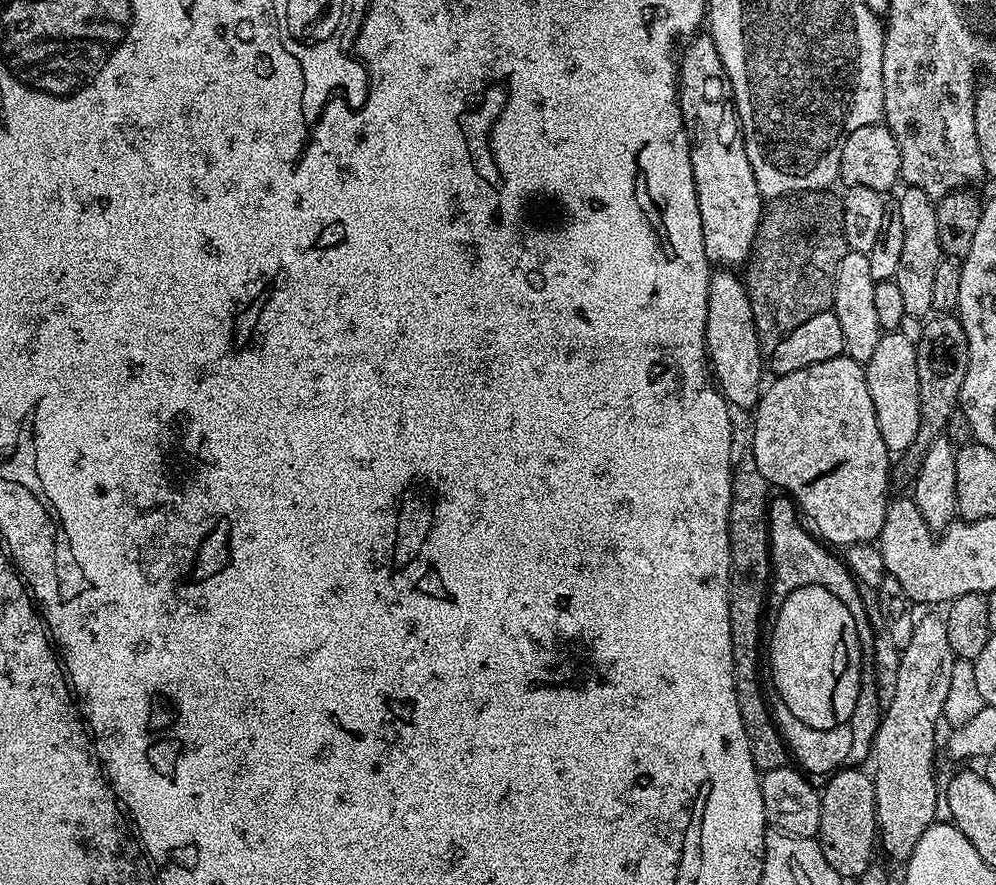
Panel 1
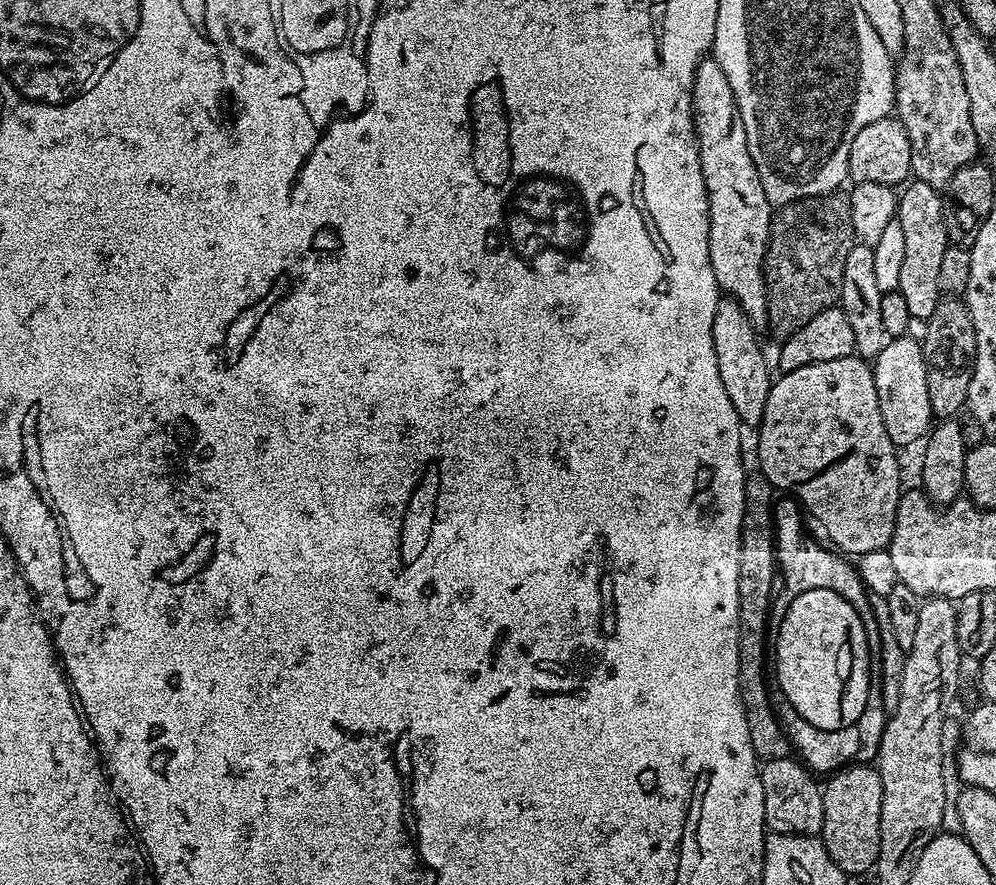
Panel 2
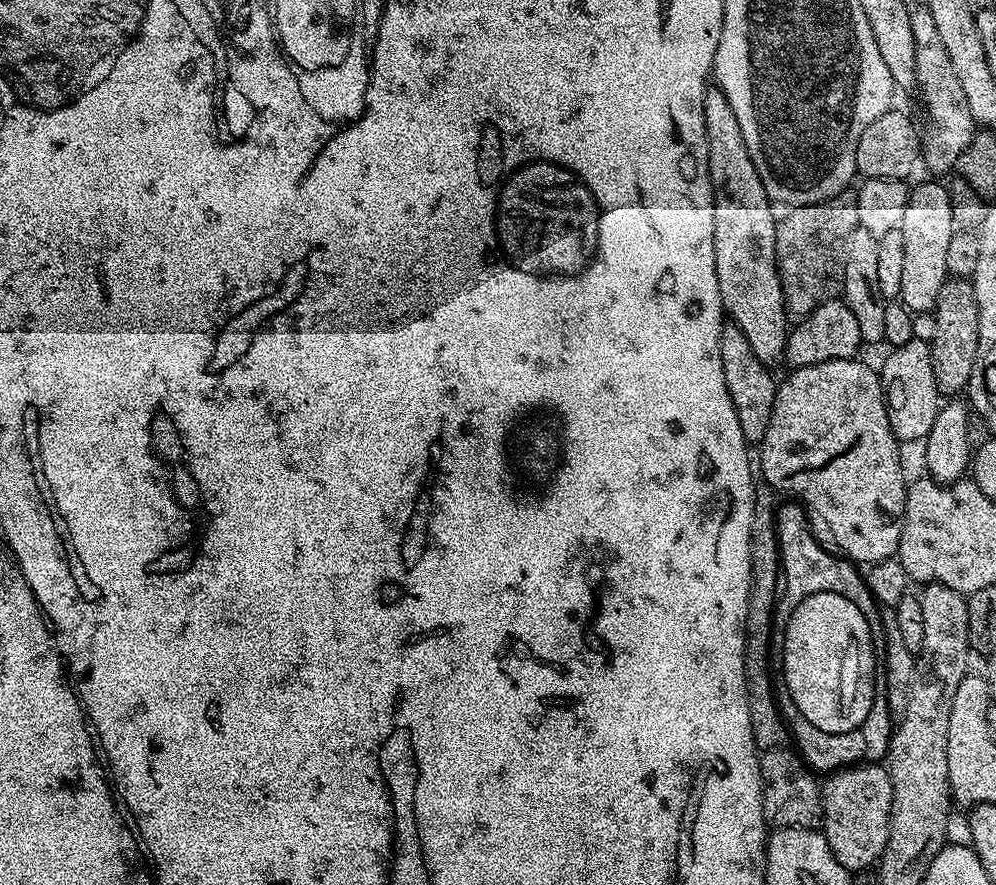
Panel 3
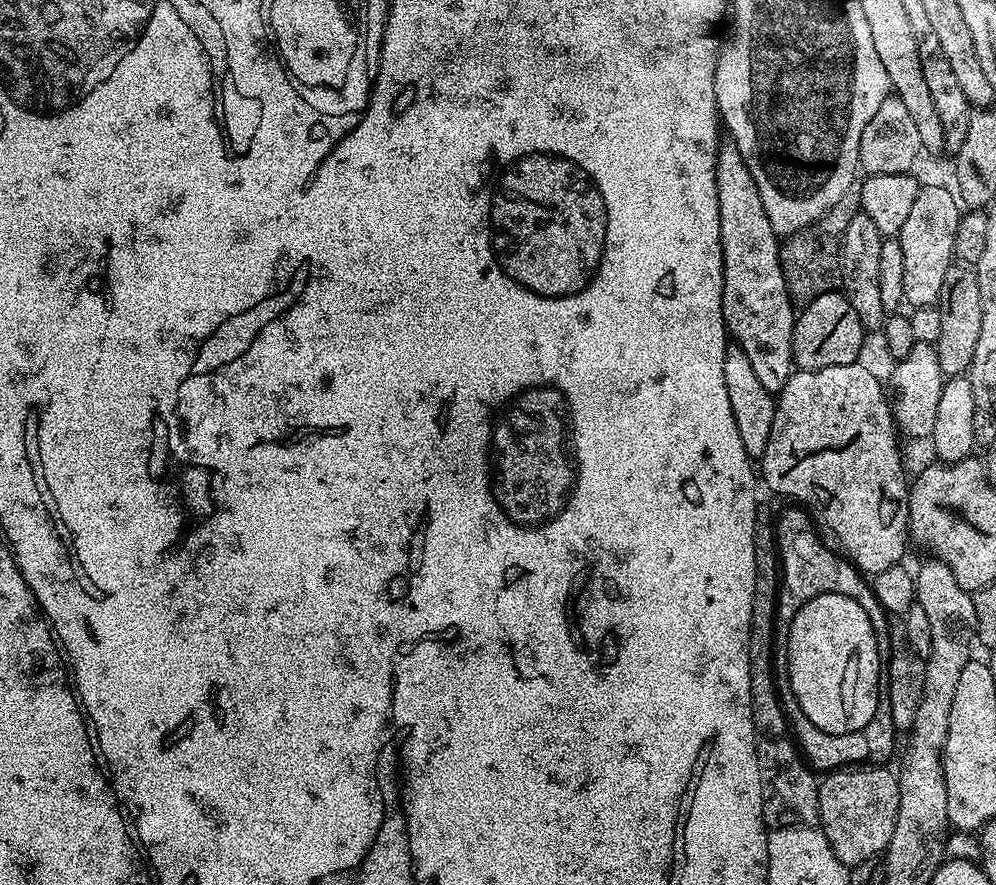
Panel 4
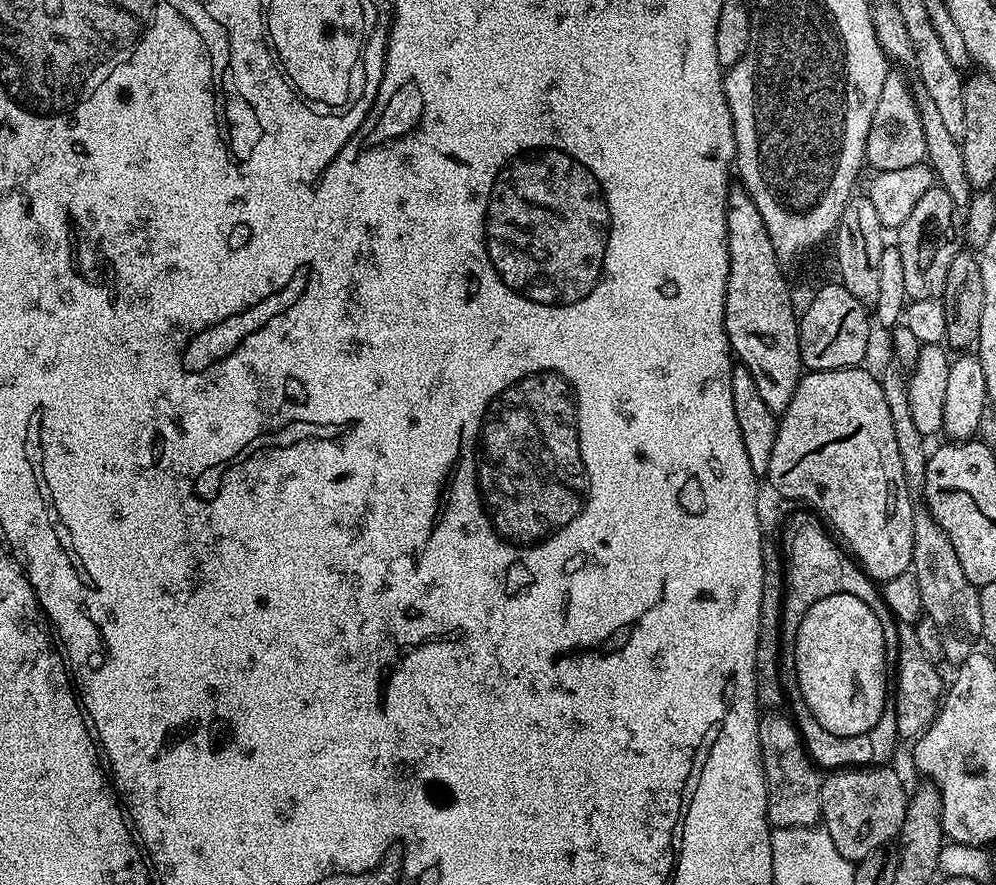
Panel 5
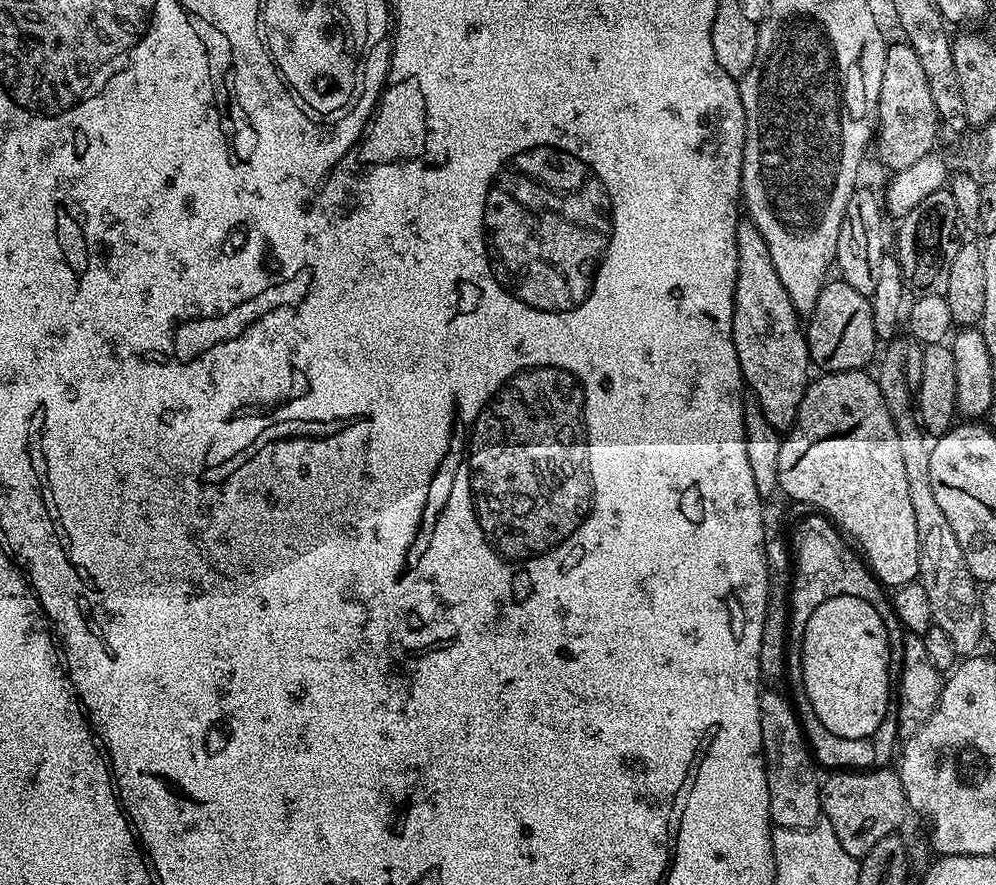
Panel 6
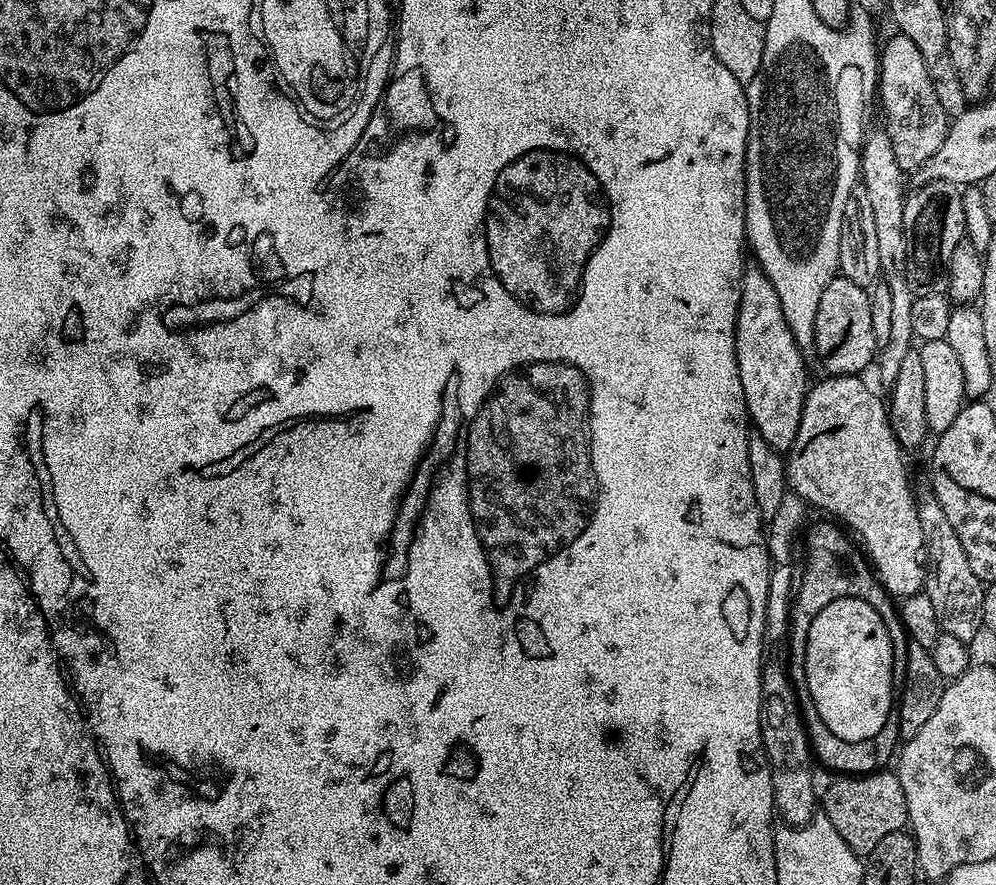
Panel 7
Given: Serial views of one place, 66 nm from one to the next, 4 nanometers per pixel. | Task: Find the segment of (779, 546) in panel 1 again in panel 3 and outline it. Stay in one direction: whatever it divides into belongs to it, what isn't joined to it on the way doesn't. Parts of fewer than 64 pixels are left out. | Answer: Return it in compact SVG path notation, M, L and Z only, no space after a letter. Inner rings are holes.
M788 502L775 509L776 543L780 546L780 566L782 569L782 591L779 593L772 618L772 638L769 646L768 659L773 665L780 666L784 662L784 631L788 625L790 614L810 594L819 592L837 592L860 605L862 614L870 626L874 656L886 658L888 638L884 635L884 616L881 605L877 604L872 592L868 589L861 569L853 561L841 558L835 551L827 552L812 537L812 528L808 525L809 513L800 502ZM805 512L805 513L804 513ZM808 515L808 516L807 516ZM836 556L837 557L836 557ZM840 559L840 560L839 560ZM860 571L860 572L859 572Z

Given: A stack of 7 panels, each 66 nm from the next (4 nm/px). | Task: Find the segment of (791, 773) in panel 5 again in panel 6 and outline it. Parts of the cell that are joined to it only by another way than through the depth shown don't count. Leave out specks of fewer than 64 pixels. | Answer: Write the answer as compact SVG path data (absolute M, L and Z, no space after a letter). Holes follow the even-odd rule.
M764 690L760 694L762 746L772 823L776 828L810 828L822 816L822 776L819 776L821 773L818 765L812 759L812 750L808 747L804 729L800 727L800 718L791 699L787 695L779 696L774 691L776 690Z

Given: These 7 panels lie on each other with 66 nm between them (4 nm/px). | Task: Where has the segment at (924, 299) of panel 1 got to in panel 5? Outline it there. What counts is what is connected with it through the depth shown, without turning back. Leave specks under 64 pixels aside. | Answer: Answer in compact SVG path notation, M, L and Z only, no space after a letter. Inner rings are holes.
M939 186L926 190L918 206L910 210L910 218L906 218L904 225L898 229L898 236L909 301L941 299L946 290L946 273L950 270L950 262L954 262L956 253L962 248L962 232L958 227L958 209L954 198L950 198L950 194Z

